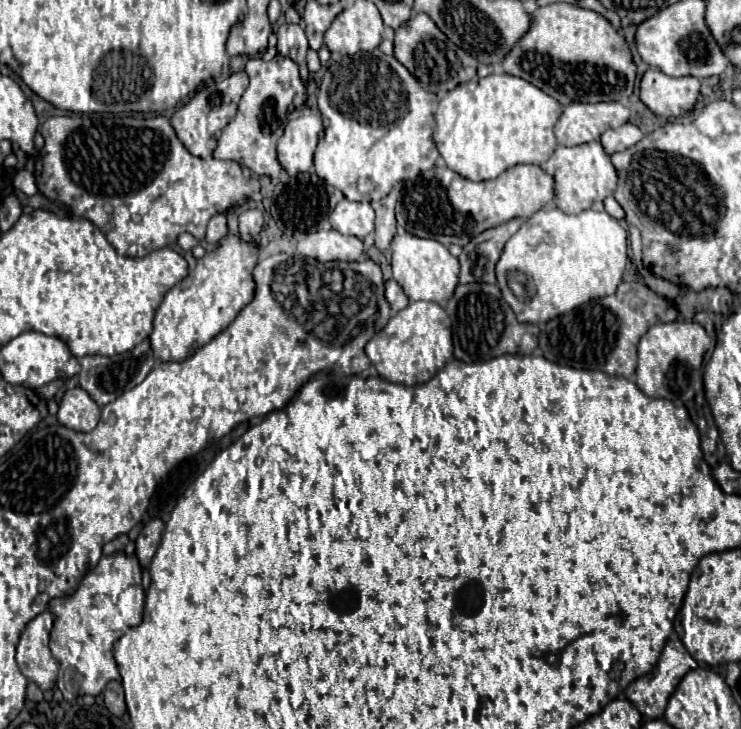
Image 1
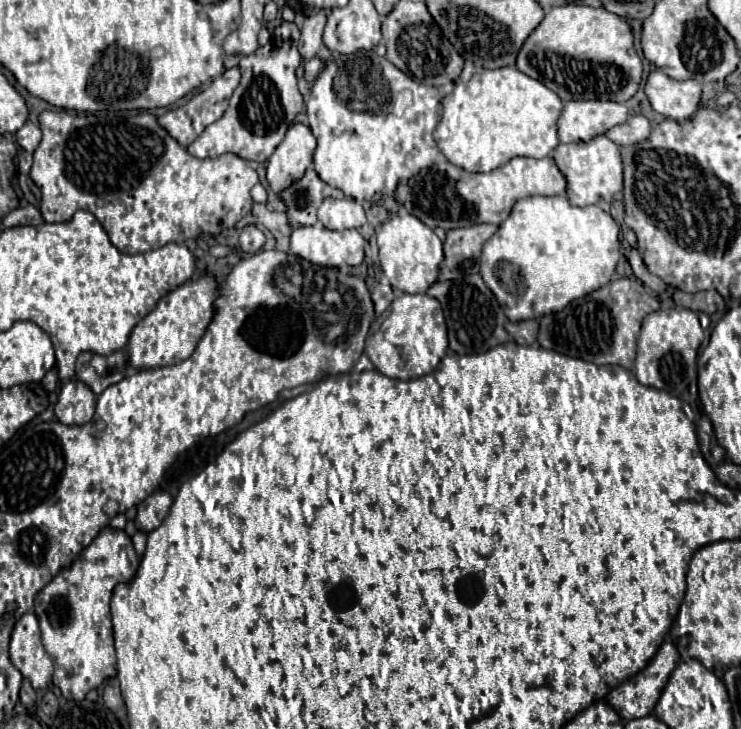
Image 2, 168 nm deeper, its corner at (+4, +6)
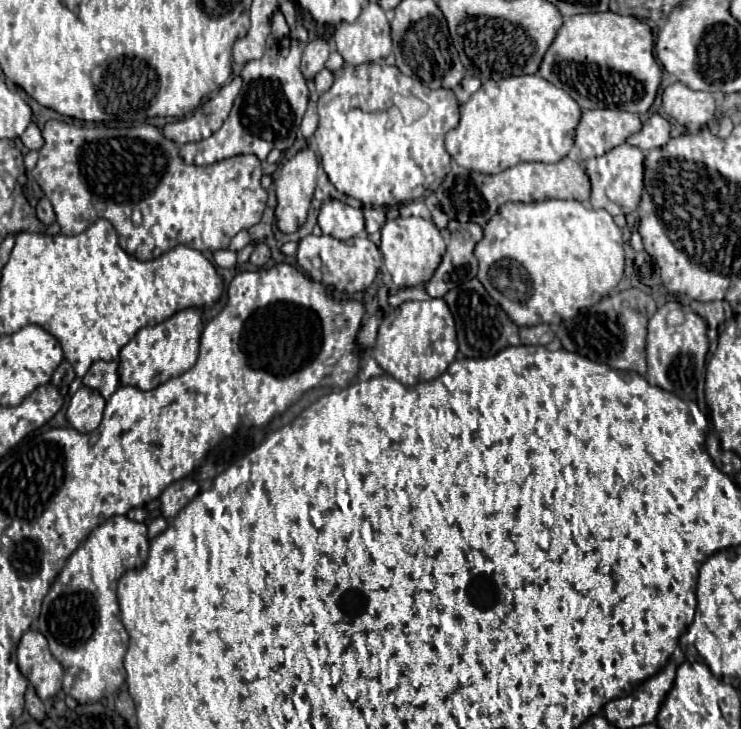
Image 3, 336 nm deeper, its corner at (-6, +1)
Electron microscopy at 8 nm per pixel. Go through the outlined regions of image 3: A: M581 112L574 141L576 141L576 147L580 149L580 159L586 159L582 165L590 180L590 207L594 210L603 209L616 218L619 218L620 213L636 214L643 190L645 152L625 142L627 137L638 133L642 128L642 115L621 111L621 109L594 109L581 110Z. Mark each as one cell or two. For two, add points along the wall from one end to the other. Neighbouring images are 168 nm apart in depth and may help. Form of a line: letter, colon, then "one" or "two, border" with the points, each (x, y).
A: two, border (624, 142), (613, 146), (599, 156), (586, 159)

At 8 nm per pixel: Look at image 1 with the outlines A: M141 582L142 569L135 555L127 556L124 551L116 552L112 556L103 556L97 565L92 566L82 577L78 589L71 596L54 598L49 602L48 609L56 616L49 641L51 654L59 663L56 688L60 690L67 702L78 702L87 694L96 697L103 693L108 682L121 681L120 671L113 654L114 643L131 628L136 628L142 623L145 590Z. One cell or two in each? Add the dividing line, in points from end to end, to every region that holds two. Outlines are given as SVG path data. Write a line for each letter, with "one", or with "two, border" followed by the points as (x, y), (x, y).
A: one

